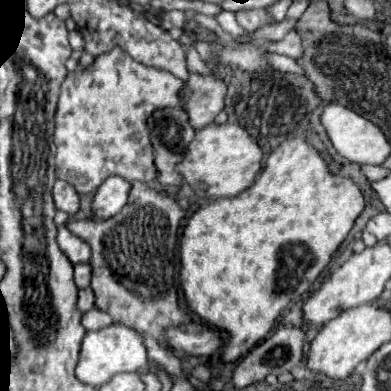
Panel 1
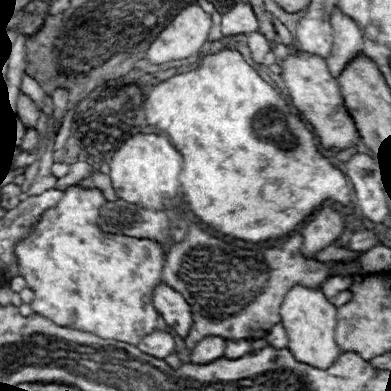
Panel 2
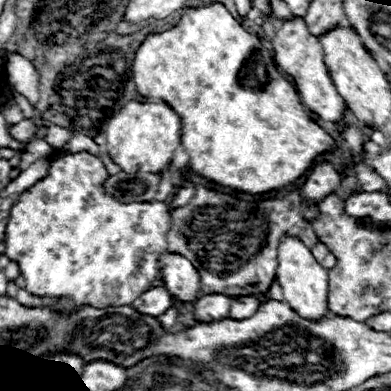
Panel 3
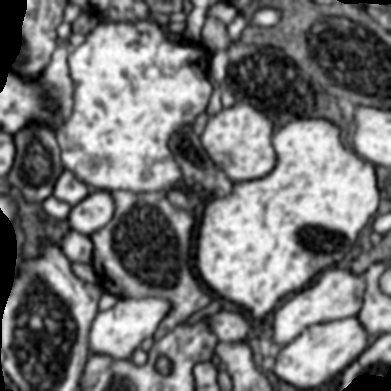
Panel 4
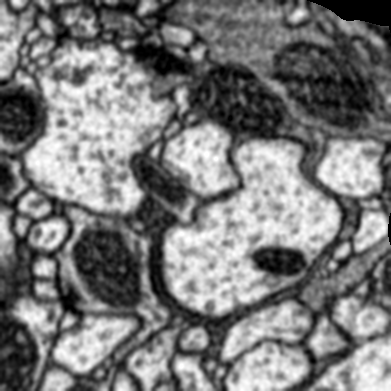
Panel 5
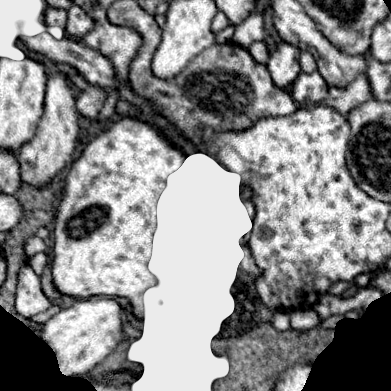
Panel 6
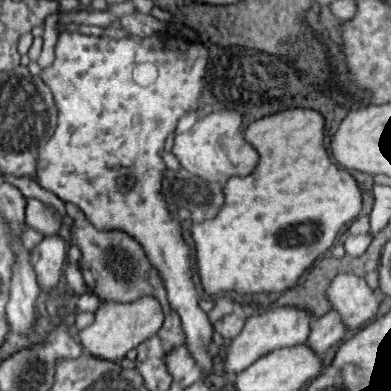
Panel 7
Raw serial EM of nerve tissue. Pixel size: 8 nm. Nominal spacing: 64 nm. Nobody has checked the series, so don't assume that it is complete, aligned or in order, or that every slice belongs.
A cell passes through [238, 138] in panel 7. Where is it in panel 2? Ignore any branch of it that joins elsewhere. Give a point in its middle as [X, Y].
[145, 170]

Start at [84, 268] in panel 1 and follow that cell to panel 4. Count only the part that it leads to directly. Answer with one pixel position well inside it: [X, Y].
[85, 271]

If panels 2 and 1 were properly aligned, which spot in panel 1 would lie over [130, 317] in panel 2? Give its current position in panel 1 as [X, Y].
[82, 165]

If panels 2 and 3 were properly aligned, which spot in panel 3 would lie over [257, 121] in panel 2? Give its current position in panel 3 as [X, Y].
[246, 78]

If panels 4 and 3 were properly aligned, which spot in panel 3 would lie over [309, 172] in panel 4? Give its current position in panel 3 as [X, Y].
[183, 66]

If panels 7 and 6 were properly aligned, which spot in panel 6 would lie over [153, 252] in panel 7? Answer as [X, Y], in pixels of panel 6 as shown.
[203, 124]

